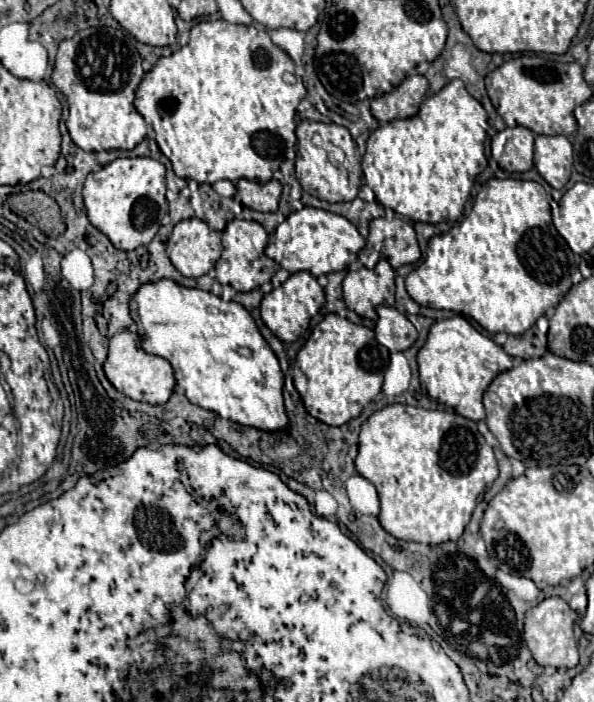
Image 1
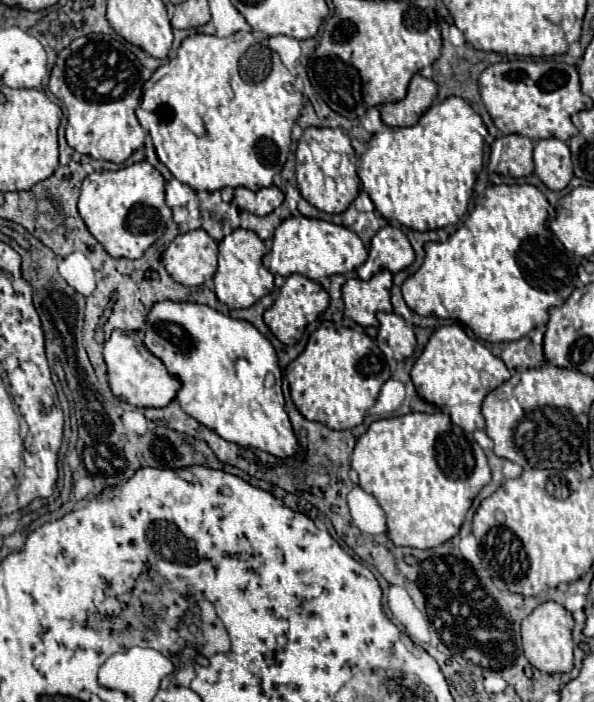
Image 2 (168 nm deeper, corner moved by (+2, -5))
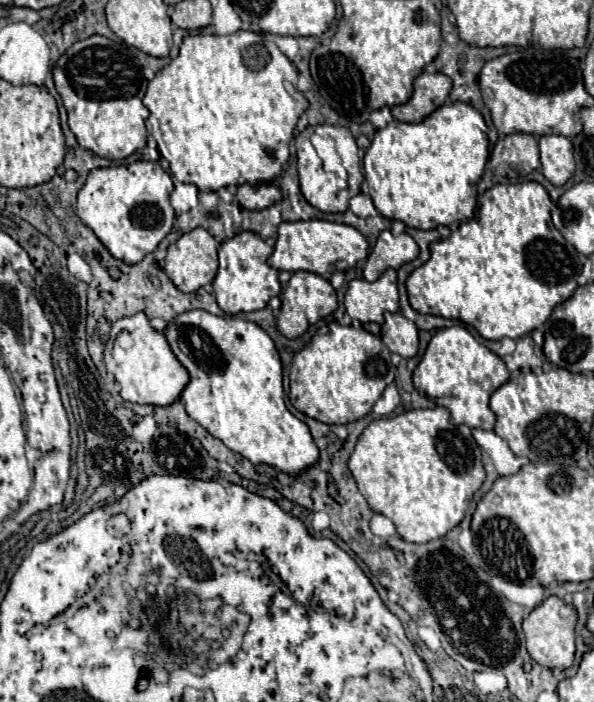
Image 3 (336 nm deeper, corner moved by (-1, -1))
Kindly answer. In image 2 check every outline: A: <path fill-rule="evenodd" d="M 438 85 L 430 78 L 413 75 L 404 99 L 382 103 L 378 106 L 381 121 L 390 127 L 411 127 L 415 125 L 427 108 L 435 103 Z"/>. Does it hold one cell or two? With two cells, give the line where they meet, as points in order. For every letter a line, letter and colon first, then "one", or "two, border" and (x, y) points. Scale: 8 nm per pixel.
A: one

